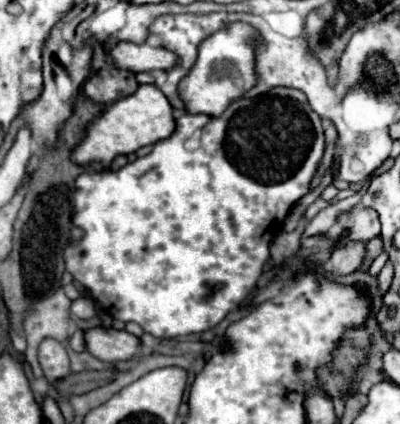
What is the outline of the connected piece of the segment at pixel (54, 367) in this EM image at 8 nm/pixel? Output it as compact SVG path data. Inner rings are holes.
M44 339L38 347L38 361L48 379L62 379L70 373L66 347L56 339Z

